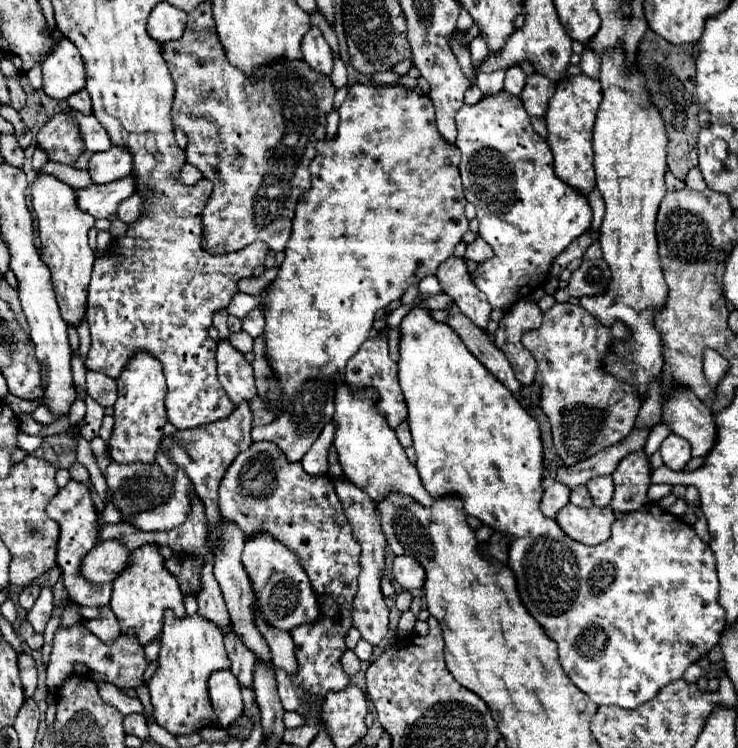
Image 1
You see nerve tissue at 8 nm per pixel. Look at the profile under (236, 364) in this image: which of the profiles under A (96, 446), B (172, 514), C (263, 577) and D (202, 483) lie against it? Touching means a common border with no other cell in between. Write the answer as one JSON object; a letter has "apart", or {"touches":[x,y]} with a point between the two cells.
{"A":"apart","B":"apart","C":"apart","D":{"touches":[242,401]}}

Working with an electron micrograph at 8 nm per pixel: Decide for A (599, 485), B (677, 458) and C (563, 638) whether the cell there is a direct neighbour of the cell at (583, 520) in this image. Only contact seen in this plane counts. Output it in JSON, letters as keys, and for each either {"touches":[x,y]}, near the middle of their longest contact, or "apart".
{"A":{"touches":[600,506]},"B":"apart","C":{"touches":[579,541]}}

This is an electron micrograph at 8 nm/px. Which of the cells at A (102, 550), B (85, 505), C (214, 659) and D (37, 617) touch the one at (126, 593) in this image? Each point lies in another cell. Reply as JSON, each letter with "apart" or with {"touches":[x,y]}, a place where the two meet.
{"A":{"touches":[124,568]},"B":{"touches":[112,593]},"C":{"touches":[163,618]},"D":"apart"}

